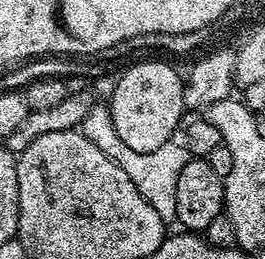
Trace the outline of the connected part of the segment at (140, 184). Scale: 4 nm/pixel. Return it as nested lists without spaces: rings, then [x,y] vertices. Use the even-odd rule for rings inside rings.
[[[95,102],[90,107],[88,117],[84,117],[80,130],[84,137],[92,141],[92,145],[96,145],[96,149],[112,157],[116,165],[120,165],[120,169],[124,169],[124,173],[132,177],[132,185],[140,189],[140,197],[144,197],[144,201],[148,201],[148,205],[152,205],[152,209],[160,213],[162,220],[176,220],[176,181],[180,181],[180,169],[184,169],[184,165],[192,158],[181,142],[165,143],[160,145],[160,149],[152,149],[152,153],[136,153],[136,149],[128,149],[128,145],[124,145],[124,141],[116,137],[112,113],[105,102]]]

